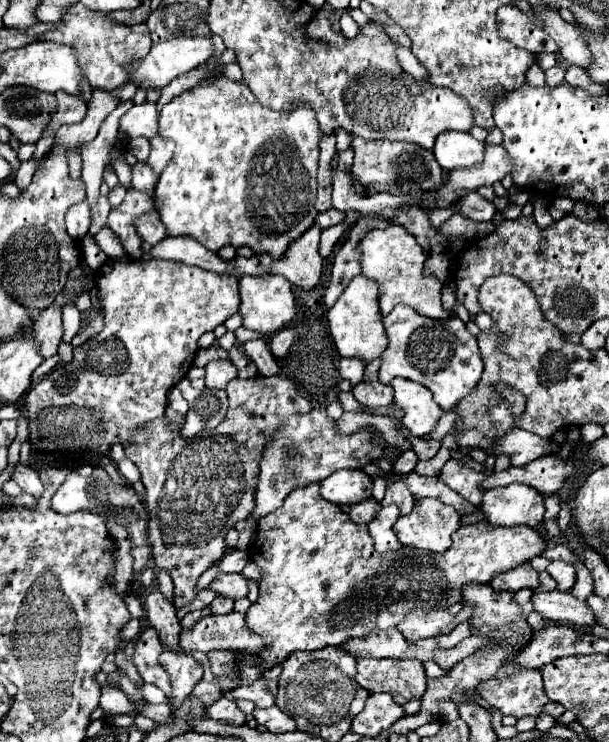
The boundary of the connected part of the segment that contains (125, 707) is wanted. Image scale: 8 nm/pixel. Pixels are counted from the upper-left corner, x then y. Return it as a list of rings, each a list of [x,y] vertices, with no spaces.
[[[105,676],[99,684],[103,688],[103,698],[101,698],[99,706],[105,710],[105,714],[113,716],[113,714],[133,714],[135,712],[135,706],[119,688],[107,688]]]

